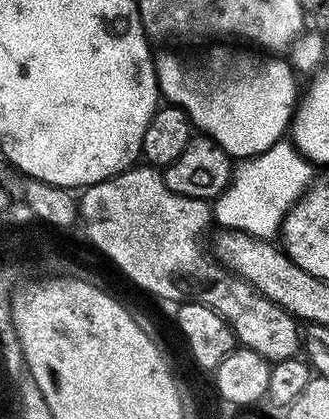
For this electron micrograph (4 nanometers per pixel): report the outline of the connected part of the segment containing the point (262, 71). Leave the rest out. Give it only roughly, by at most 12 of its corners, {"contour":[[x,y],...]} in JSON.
{"contour":[[170,52],[161,99],[239,161],[283,139],[289,59],[226,52],[206,76]]}

